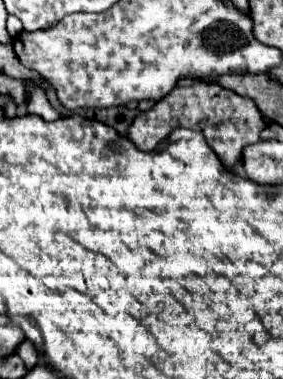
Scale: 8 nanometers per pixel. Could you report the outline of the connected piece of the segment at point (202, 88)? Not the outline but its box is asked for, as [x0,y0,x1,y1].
[127,81,267,167]

